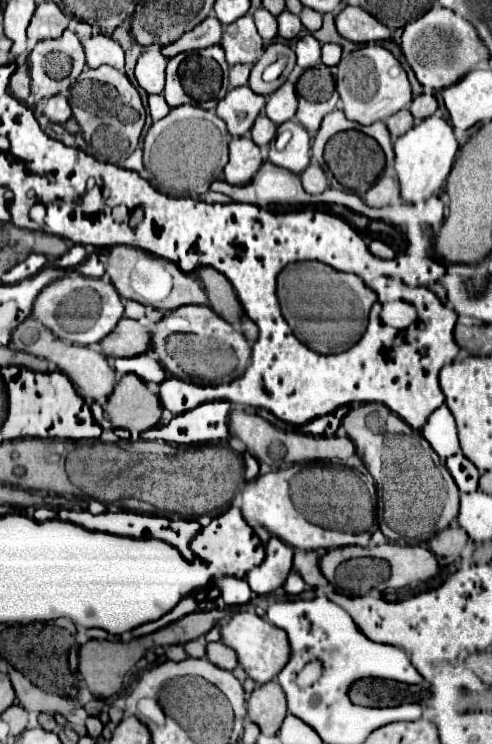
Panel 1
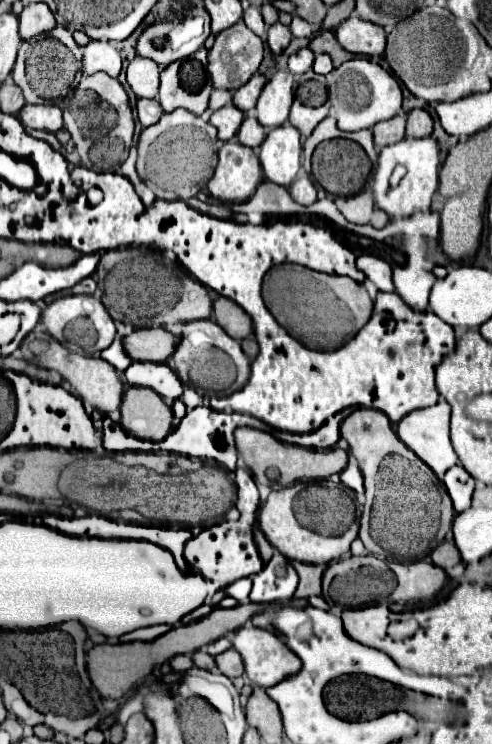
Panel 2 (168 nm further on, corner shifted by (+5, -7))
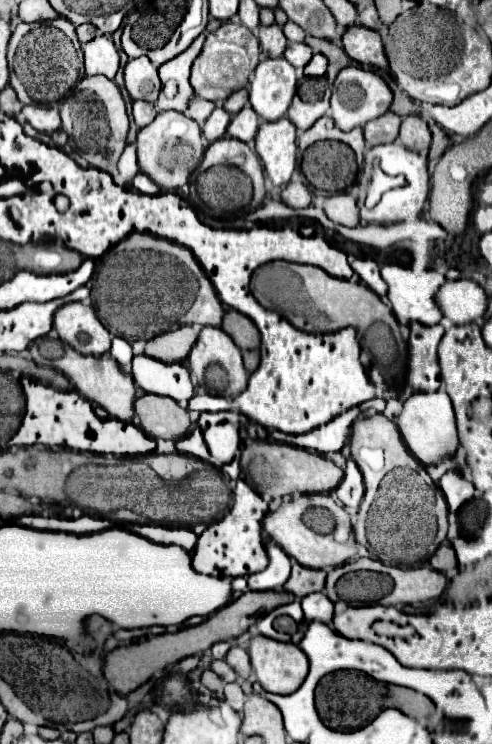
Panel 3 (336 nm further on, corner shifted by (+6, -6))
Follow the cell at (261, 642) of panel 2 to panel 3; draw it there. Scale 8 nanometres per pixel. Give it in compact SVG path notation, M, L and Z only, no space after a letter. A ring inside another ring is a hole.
M254 636L250 640L248 654L256 680L266 692L290 694L308 674L308 658L292 642Z

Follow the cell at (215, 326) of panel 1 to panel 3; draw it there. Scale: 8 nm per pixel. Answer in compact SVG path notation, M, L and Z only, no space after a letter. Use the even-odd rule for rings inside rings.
M206 326L200 330L198 342L188 356L188 364L198 366L198 368L194 368L198 374L202 374L206 370L206 366L202 368L202 364L220 366L228 376L228 388L224 390L226 396L238 396L242 390L246 390L248 372L242 364L240 348L220 328Z

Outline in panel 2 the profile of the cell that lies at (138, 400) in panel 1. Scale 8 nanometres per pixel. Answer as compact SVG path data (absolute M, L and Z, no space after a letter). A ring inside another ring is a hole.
M127 387L119 411L119 425L137 439L161 441L171 431L171 407L167 407L163 399L147 387Z

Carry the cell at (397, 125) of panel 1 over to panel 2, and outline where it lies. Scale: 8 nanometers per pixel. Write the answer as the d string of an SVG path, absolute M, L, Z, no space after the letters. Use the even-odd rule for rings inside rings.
M395 115L389 121L381 121L373 127L373 135L375 135L375 147L377 151L393 145L397 141L401 141L405 137L405 117L403 115Z

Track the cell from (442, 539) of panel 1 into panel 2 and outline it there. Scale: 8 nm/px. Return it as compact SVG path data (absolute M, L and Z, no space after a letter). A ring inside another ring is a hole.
M445 541L445 543L441 543L437 549L433 549L431 559L433 559L433 563L439 565L441 569L449 569L449 567L455 567L455 565L461 561L461 555L459 555L459 549L457 549L453 543Z

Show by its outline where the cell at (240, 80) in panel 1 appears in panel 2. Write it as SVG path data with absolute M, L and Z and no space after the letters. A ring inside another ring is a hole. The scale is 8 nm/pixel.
M215 89L211 93L211 101L209 101L209 113L215 109L221 109L225 105L233 103L233 93L229 89Z

